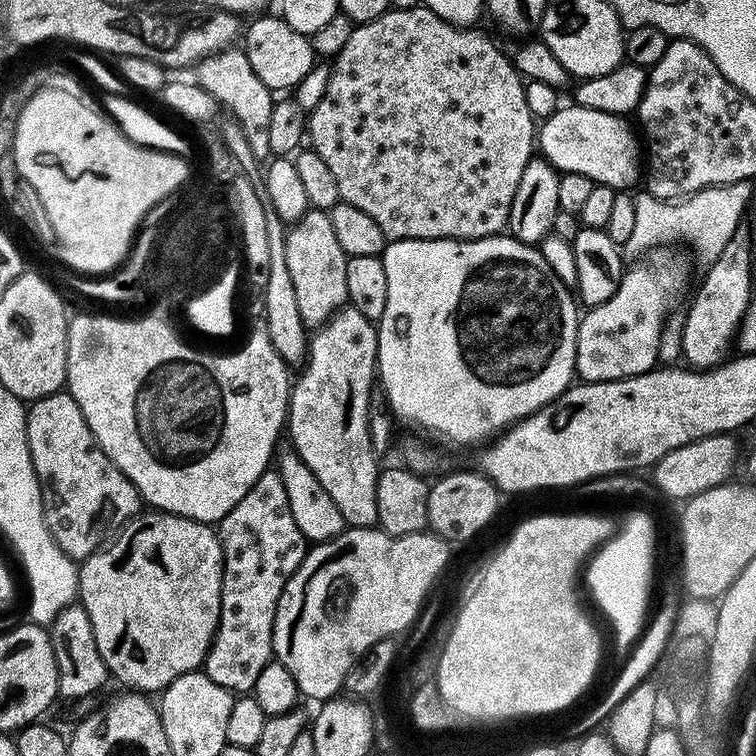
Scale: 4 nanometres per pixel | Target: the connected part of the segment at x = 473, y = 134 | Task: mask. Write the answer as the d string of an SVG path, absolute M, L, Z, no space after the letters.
M417 6L410 10L392 8L365 24L355 25L344 40L336 61L331 61L326 94L322 102L314 106L306 120L306 136L312 144L311 151L322 158L338 186L341 201L358 206L362 214L374 218L385 241L393 240L481 240L487 236L501 235L507 229L510 202L514 202L514 190L526 162L534 158L538 144L538 121L526 106L525 81L516 71L515 63L488 36L476 32L475 27L459 28L434 14L434 10Z

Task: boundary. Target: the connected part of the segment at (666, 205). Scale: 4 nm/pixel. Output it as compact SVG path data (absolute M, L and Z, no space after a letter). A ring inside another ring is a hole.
M752 180L719 184L718 187L703 188L678 201L655 198L646 190L637 191L633 195L634 227L630 238L622 245L623 251L628 256L636 256L632 258L640 258L661 246L672 246L668 244L675 240L685 240L696 251L701 265L712 264L718 254L722 254L722 246L730 240L730 234L742 222L742 214L752 198L752 186Z

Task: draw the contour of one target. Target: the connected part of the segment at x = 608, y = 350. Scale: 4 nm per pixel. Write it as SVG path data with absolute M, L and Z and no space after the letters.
M656 250L648 258L653 260L633 263L636 265L623 273L614 296L601 305L589 307L580 316L576 339L576 376L581 381L601 384L625 380L657 367L659 338L664 321L670 315L668 306L675 302L675 295L688 276L683 270L683 258L672 257L668 252L671 251Z

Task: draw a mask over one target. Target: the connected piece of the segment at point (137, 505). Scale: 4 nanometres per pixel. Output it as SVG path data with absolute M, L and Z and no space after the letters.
M67 390L31 401L26 411L26 438L44 499L44 521L54 542L79 562L94 554L110 534L141 511L140 493L100 449L86 418L82 418L82 410L78 410L78 402Z

